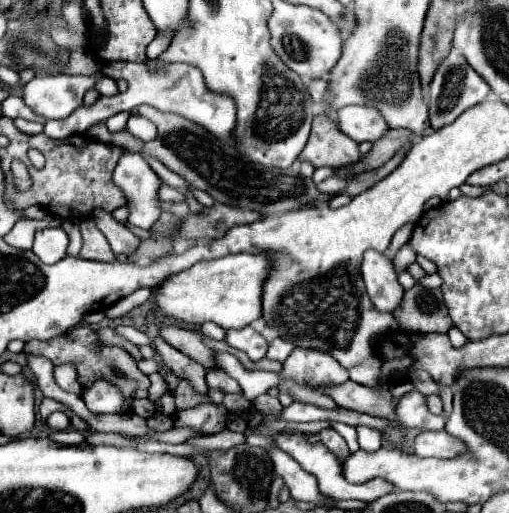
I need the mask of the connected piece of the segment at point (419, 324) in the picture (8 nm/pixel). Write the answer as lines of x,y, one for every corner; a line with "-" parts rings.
421,285
405,291
403,305
393,315
401,329
409,333
447,333
453,325
441,289
427,289

